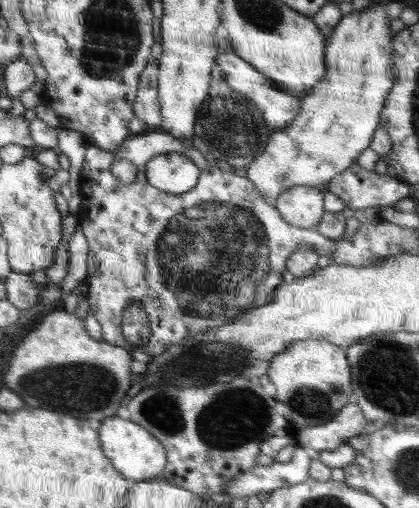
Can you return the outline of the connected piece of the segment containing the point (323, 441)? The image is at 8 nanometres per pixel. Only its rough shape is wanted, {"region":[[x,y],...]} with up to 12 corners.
{"region":[[349,402],[328,422],[293,433],[312,453],[362,434],[367,418]]}

